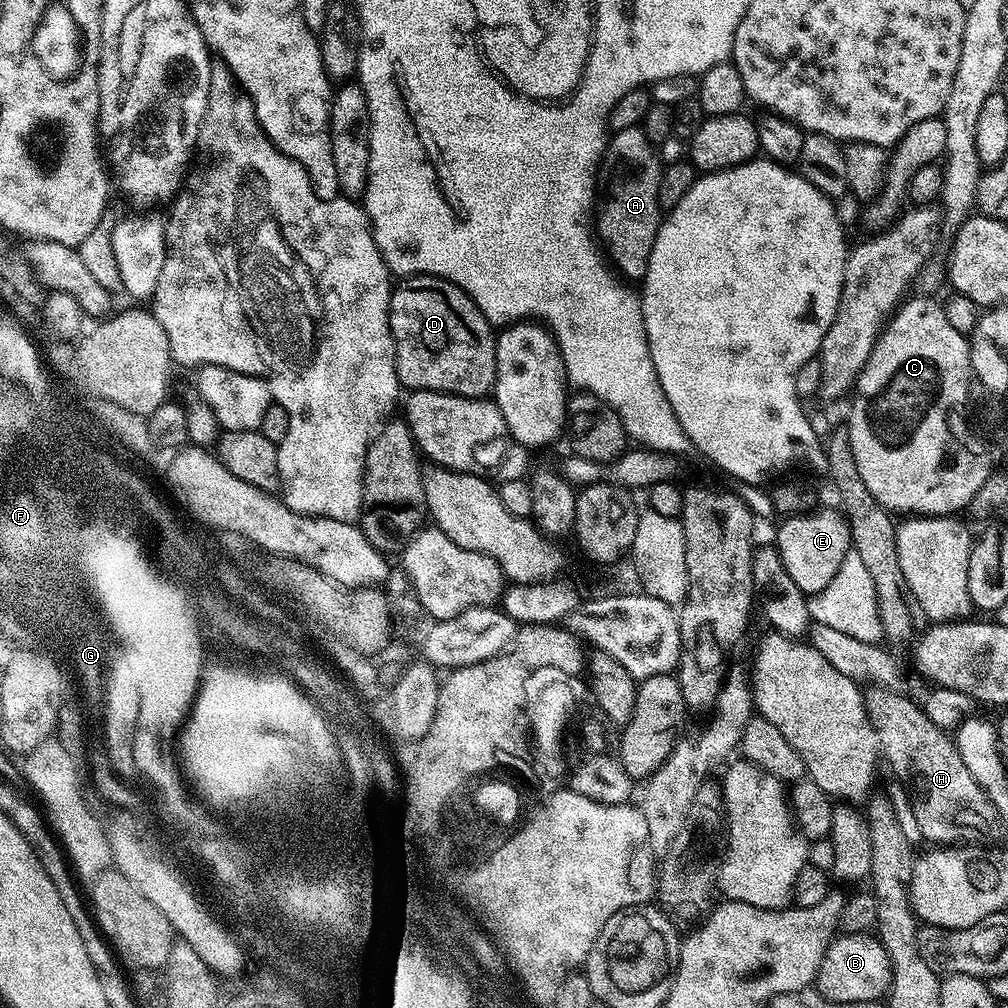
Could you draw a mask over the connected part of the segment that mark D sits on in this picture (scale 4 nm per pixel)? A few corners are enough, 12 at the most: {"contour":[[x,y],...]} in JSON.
{"contour":[[454,282],[392,289],[405,389],[481,398],[497,333]]}

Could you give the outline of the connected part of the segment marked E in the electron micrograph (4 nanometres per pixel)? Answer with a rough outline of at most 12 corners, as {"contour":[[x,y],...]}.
{"contour":[[844,513],[779,521],[774,546],[805,594],[830,585],[852,548]]}

